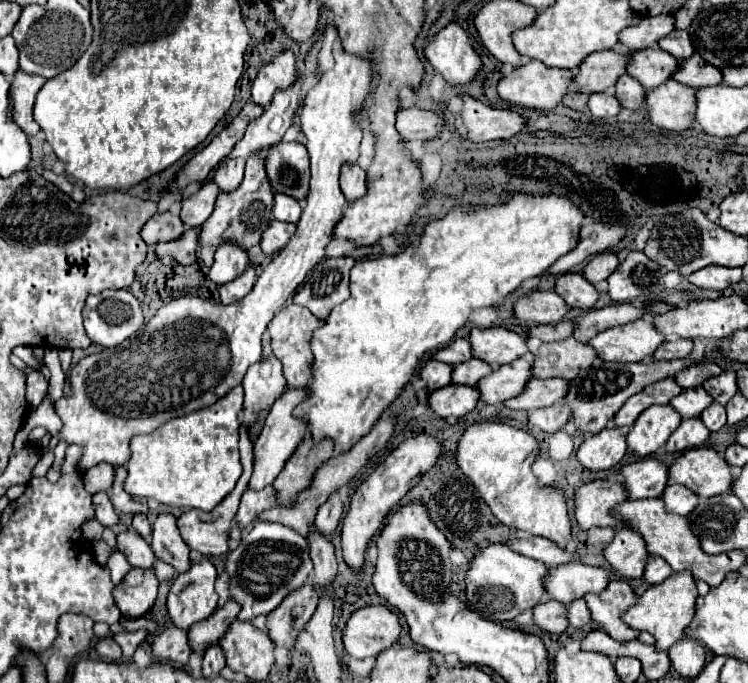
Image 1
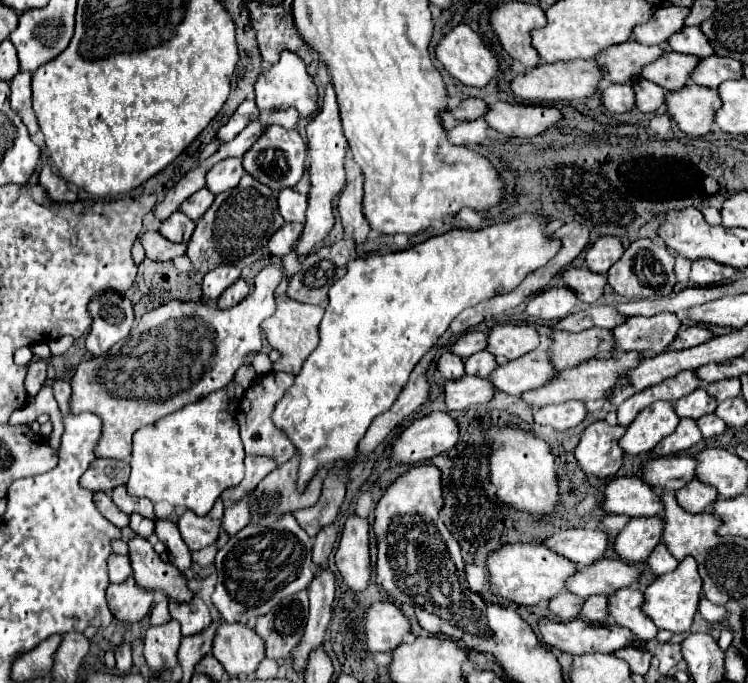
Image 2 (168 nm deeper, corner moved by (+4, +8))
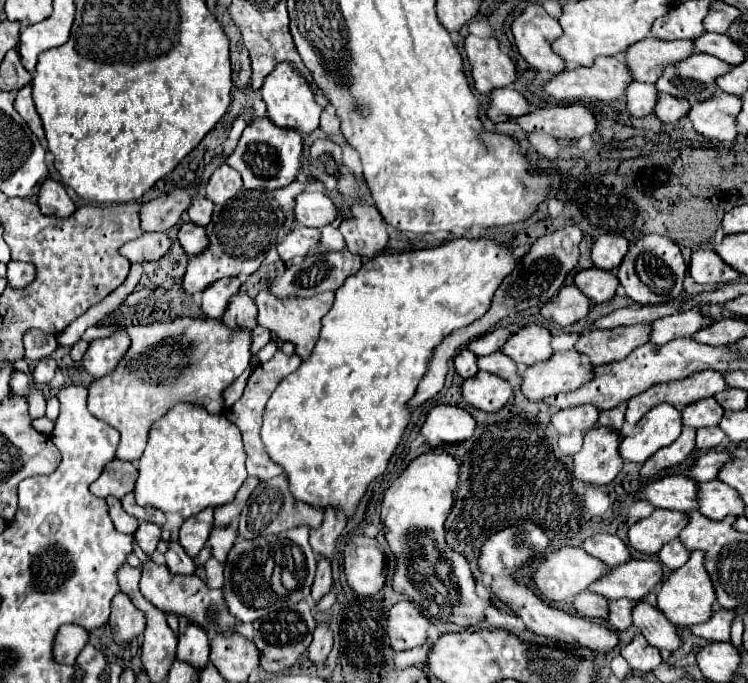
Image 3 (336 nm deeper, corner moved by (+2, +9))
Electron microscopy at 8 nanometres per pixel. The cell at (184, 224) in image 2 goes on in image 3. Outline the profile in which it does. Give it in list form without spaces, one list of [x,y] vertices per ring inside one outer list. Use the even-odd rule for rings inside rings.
[[[188,222],[188,224],[182,224],[180,232],[178,232],[178,240],[184,248],[184,252],[188,256],[194,256],[194,254],[200,254],[206,246],[208,246],[208,236],[206,236],[206,230]]]

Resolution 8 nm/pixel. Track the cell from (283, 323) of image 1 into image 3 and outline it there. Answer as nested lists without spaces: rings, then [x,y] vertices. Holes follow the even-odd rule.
[[[262,290],[256,296],[256,306],[258,306],[258,324],[268,328],[278,340],[282,342],[294,342],[296,344],[296,354],[306,360],[310,352],[314,350],[314,344],[320,334],[320,320],[332,308],[334,302],[334,292],[324,292],[320,296],[312,298],[276,298],[270,292]]]

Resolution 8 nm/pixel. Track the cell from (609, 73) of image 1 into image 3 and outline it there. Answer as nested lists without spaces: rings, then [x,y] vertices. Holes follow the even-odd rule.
[[[646,38],[624,52],[626,64],[638,82],[656,82],[664,68],[694,54],[694,40],[666,42],[660,38]]]

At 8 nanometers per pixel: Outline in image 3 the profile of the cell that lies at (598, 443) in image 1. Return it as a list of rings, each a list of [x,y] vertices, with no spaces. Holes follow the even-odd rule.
[[[610,428],[588,430],[580,452],[574,454],[574,476],[594,486],[610,484],[624,466],[618,444],[620,434]]]

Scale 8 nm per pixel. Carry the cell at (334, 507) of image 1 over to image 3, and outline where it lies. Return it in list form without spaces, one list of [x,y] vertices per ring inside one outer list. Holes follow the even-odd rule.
[[[320,558],[318,570],[316,570],[316,578],[314,578],[314,584],[312,584],[312,600],[314,600],[314,604],[324,594],[328,594],[330,588],[332,588],[332,568],[330,568],[330,560]]]

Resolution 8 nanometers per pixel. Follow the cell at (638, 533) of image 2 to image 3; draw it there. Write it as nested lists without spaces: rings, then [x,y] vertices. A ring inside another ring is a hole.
[[[658,508],[654,510],[654,514],[636,522],[630,528],[628,532],[630,546],[646,554],[656,554],[664,544],[678,538],[684,524],[688,524],[686,512],[670,512]]]

